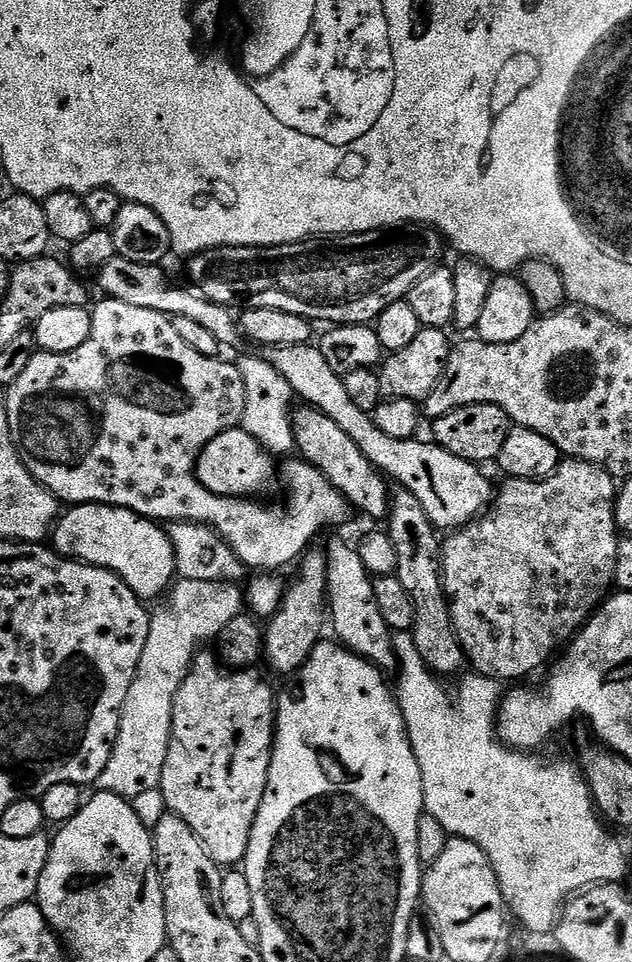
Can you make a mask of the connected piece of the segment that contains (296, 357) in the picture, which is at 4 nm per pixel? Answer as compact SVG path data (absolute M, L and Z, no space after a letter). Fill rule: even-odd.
M315 343L302 346L282 346L281 348L260 348L258 354L286 382L290 382L292 395L307 407L317 408L326 418L331 418L348 437L354 446L370 458L370 462L384 473L389 481L399 487L410 490L422 502L422 508L437 530L455 530L472 523L491 505L494 499L494 484L483 476L481 469L469 460L458 458L446 449L427 439L413 438L399 440L382 434L372 420L372 413L354 406L350 394L346 394L344 377L337 374L322 355L322 350ZM428 443L428 444L427 444Z

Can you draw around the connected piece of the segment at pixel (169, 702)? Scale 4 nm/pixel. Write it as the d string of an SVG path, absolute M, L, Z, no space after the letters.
M195 578L177 579L163 601L165 604L157 612L151 613L150 634L146 634L146 646L142 649L142 658L138 662L134 682L130 682L130 694L126 694L126 702L122 706L120 729L112 747L110 762L98 781L99 791L118 794L132 802L138 794L146 794L146 790L159 788L162 766L166 766L168 743L172 737L174 700L178 690L188 677L196 653L201 651L202 646L207 645L204 643L207 640L215 641L222 634L222 630L226 630L227 624L245 611L246 592L240 587L239 583L197 582Z

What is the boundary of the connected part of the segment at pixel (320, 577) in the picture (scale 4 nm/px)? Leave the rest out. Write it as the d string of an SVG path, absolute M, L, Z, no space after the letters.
M309 551L299 561L300 573L293 584L287 585L284 601L267 621L264 628L263 659L280 676L295 677L310 658L314 649L322 643L320 636L326 632L326 593L328 591L328 562L323 551Z

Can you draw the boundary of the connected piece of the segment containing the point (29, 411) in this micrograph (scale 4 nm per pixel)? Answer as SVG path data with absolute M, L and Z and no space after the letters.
M101 299L101 304L97 308L91 309L92 325L90 326L90 338L78 346L78 350L70 350L70 354L50 354L49 352L37 351L31 358L29 366L19 375L18 380L7 389L8 393L8 425L14 446L30 474L38 482L46 486L65 505L75 506L78 504L112 504L115 508L128 508L139 516L145 516L147 520L155 522L183 522L185 524L207 524L210 528L215 528L224 541L232 547L239 560L244 563L245 569L255 571L260 574L276 574L287 564L295 565L309 551L312 539L319 534L323 528L328 528L331 524L344 524L348 520L348 515L353 515L354 509L348 503L348 499L323 476L313 464L308 463L303 458L289 459L288 465L283 465L282 476L288 479L288 509L284 513L275 512L272 508L263 508L260 504L252 504L251 499L237 498L235 496L216 496L202 482L198 482L196 477L196 459L202 454L202 450L207 446L210 439L208 432L208 408L212 408L219 402L220 396L236 396L242 398L246 394L246 386L242 386L242 374L238 374L235 363L227 364L224 358L198 354L198 350L193 350L191 346L186 346L182 338L178 335L178 330L174 330L171 319L163 316L161 312L154 310L142 310L142 306L129 306L127 302L117 300Z

